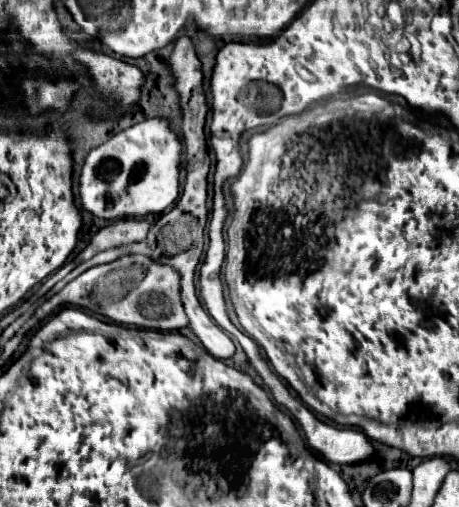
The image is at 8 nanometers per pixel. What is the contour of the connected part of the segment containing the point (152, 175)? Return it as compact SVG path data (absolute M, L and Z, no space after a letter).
M147 118L139 126L131 126L115 134L109 142L97 146L89 152L85 166L79 178L79 196L85 210L93 212L99 218L117 220L127 216L145 216L159 214L171 206L179 196L179 172L183 156L183 138L171 128L169 118Z

